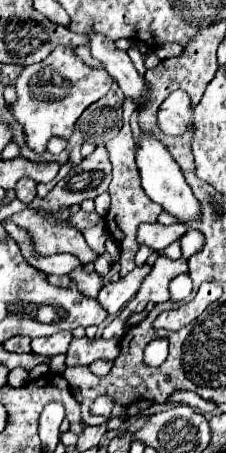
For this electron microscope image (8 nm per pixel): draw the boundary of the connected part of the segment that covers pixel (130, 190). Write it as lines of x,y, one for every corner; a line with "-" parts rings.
125,124
121,128
121,132
107,142
107,152
111,156
111,164
113,164
113,180
109,186
109,194
111,194
111,208
105,216
105,226
109,236
119,244
121,250
121,268
119,268
119,276
127,276
133,268
135,268
135,254
139,250
137,244
137,228
143,222
157,222
157,216
163,212
163,208
159,204
155,204
153,200
147,198
145,190
141,188
141,178
137,172
137,164
135,164
135,140
133,134
129,130
129,124

